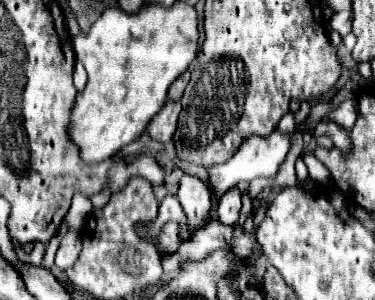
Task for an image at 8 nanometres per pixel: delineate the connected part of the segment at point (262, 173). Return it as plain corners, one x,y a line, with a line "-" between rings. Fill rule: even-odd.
272,132
270,136
250,134
248,138
244,138
244,142
236,150
236,154
226,164
214,166
212,170
208,170
214,195
219,200
220,196
226,190
230,190
232,186
236,186
236,184
238,186
246,186
254,178
268,178
268,180
272,180
278,174
278,168
284,162
288,148
290,148
290,136
282,136
280,132

